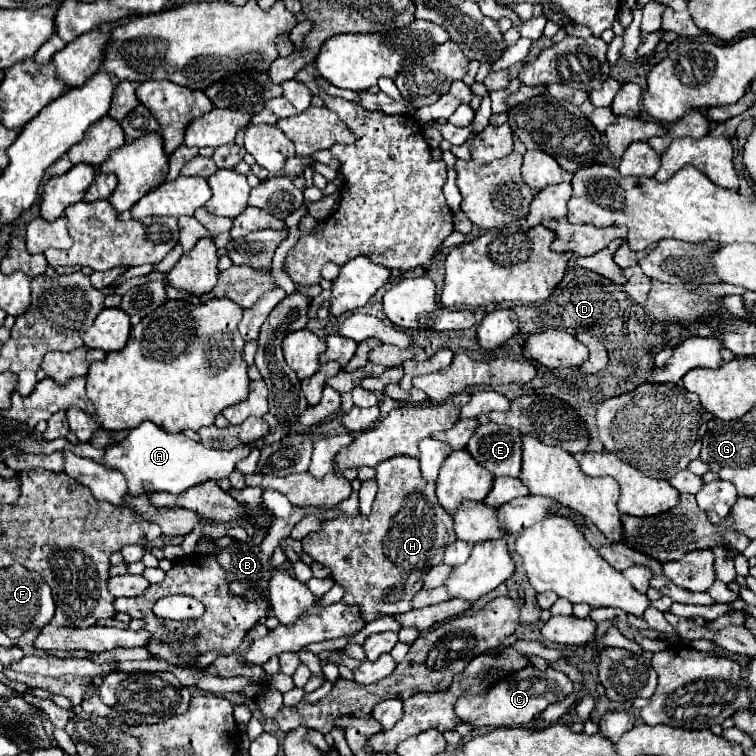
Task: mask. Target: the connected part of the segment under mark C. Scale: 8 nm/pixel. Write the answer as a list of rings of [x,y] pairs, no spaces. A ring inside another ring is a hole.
[[[527,667],[515,673],[511,679],[497,683],[487,695],[463,695],[455,705],[455,713],[473,727],[517,727],[527,725],[537,713],[547,709],[551,703],[559,703],[573,693],[569,677],[553,667],[539,671]]]

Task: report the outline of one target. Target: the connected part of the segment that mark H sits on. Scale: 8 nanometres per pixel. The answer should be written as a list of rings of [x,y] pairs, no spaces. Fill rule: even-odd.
[[[399,455],[379,463],[377,481],[379,481],[379,491],[369,515],[323,521],[323,525],[317,531],[309,533],[301,541],[305,553],[309,553],[317,563],[327,565],[331,569],[333,581],[345,587],[343,603],[359,605],[365,621],[373,621],[383,615],[397,615],[411,611],[413,609],[411,601],[415,593],[423,589],[423,581],[431,565],[439,565],[443,561],[445,547],[457,539],[453,531],[453,517],[439,505],[435,495],[435,483],[423,479],[417,459]]]

